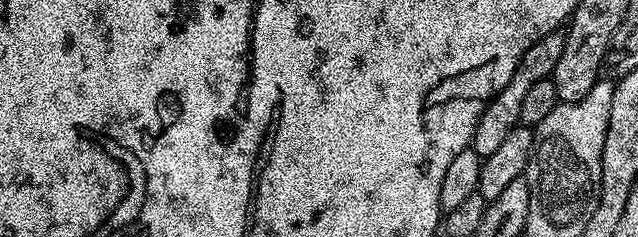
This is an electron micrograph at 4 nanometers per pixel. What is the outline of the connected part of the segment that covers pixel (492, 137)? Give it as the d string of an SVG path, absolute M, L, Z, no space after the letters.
M557 31L550 35L542 35L542 39L533 43L526 51L526 55L522 55L514 75L510 75L510 83L506 83L506 87L502 87L502 91L495 93L492 100L485 104L478 127L474 127L470 146L481 159L494 155L496 148L509 137L510 131L514 131L520 124L522 102L526 94L529 93L530 87L534 87L534 83L547 81L551 78L554 67L558 67L558 59L562 56L563 46L563 32Z

